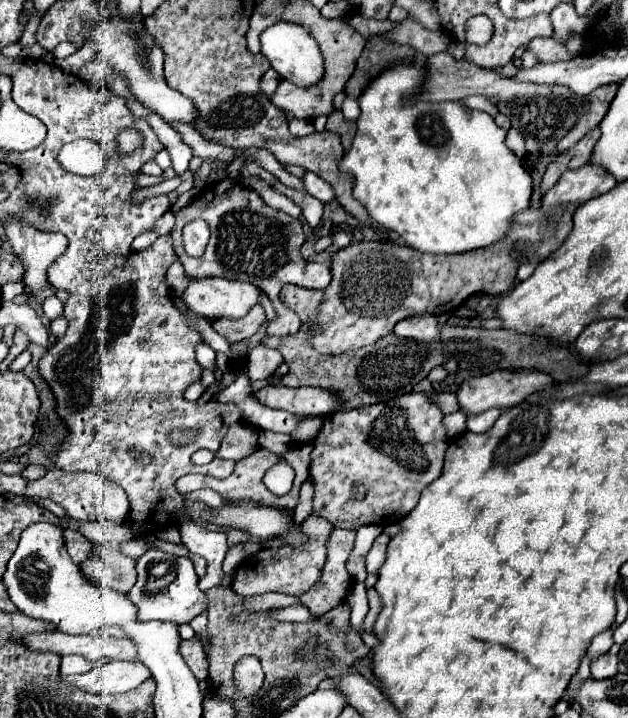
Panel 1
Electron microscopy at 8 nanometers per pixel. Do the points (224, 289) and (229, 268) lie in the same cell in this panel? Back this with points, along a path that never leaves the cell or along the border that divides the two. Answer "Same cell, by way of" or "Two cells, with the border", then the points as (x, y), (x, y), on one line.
Two cells, with the border (190, 279), (217, 276), (224, 277), (230, 280), (241, 280), (242, 282), (249, 282), (250, 284), (254, 284), (254, 286), (257, 286), (263, 293)

